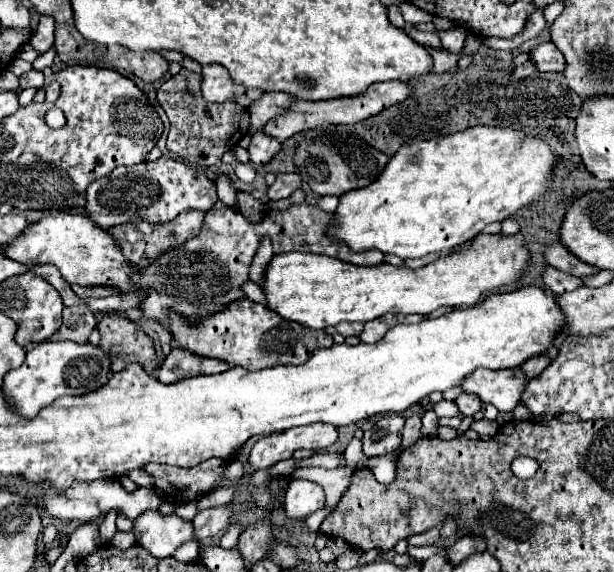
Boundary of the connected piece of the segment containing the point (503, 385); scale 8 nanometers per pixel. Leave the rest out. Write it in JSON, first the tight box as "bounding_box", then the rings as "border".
{"bounding_box":[464,367,528,411],"border":[[[520,367],[512,369],[476,369],[464,383],[466,393],[474,393],[482,403],[492,403],[498,411],[512,411],[518,397],[528,385],[528,377]]]}

